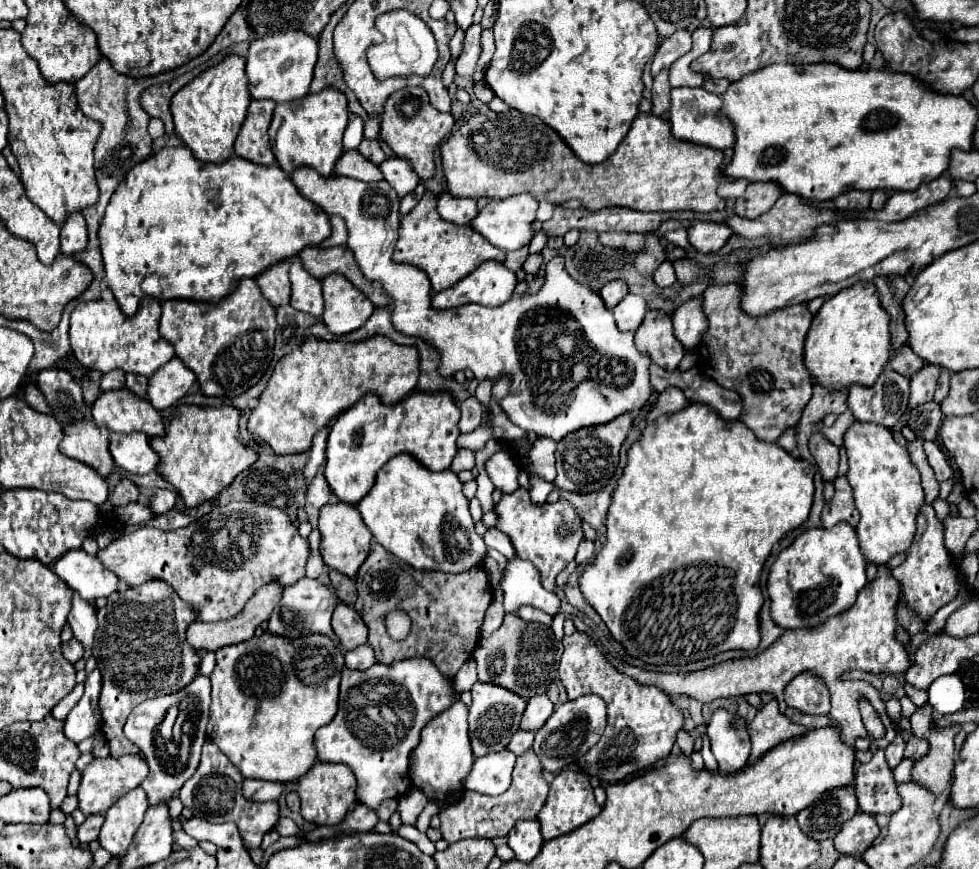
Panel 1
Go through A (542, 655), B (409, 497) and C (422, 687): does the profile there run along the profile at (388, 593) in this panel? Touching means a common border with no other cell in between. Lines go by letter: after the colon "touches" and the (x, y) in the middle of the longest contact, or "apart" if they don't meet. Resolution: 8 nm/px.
A: touches (475, 648)
B: touches (423, 569)
C: touches (421, 657)

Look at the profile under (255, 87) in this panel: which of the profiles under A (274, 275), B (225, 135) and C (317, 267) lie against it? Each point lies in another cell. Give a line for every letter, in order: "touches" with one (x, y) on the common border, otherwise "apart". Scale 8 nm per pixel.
A: apart
B: touches (247, 78)
C: apart

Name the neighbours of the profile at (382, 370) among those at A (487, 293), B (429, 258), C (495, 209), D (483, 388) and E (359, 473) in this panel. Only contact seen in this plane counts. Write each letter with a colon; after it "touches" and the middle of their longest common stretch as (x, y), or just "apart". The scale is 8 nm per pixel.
A: apart
B: apart
C: apart
D: apart
E: touches (380, 400)

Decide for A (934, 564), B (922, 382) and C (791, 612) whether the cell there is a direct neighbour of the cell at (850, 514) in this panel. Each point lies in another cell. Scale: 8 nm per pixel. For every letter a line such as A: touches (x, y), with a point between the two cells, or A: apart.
A: apart
B: apart
C: touches (839, 522)

